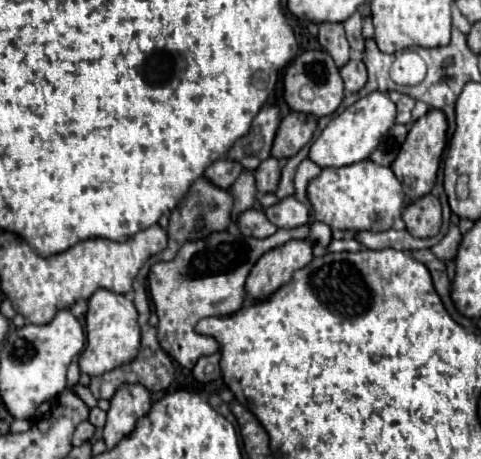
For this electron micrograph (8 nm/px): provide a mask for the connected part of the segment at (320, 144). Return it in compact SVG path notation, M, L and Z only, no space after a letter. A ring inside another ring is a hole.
M373 92L361 100L357 100L353 106L349 106L345 112L337 114L327 128L321 132L321 136L311 144L309 160L313 160L319 168L341 168L349 166L361 160L367 160L369 154L379 144L381 136L391 130L395 124L395 104L387 98L383 92Z

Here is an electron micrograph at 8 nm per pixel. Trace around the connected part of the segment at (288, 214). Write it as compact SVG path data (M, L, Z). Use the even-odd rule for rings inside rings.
M295 196L283 198L279 204L265 208L265 214L279 228L297 228L303 226L309 218L307 206L299 202Z

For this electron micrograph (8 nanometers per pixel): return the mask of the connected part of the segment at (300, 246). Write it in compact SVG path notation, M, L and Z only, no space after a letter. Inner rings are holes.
M291 240L279 248L269 250L253 266L245 282L245 292L253 302L267 300L279 286L287 284L295 270L307 266L313 260L307 240Z

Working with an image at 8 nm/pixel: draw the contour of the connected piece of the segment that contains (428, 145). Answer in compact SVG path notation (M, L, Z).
M429 110L423 118L415 120L413 128L407 134L407 140L403 142L395 162L391 164L391 170L395 172L397 180L403 184L405 200L415 200L431 192L435 180L437 180L437 170L441 162L441 154L447 144L447 118L441 110Z

